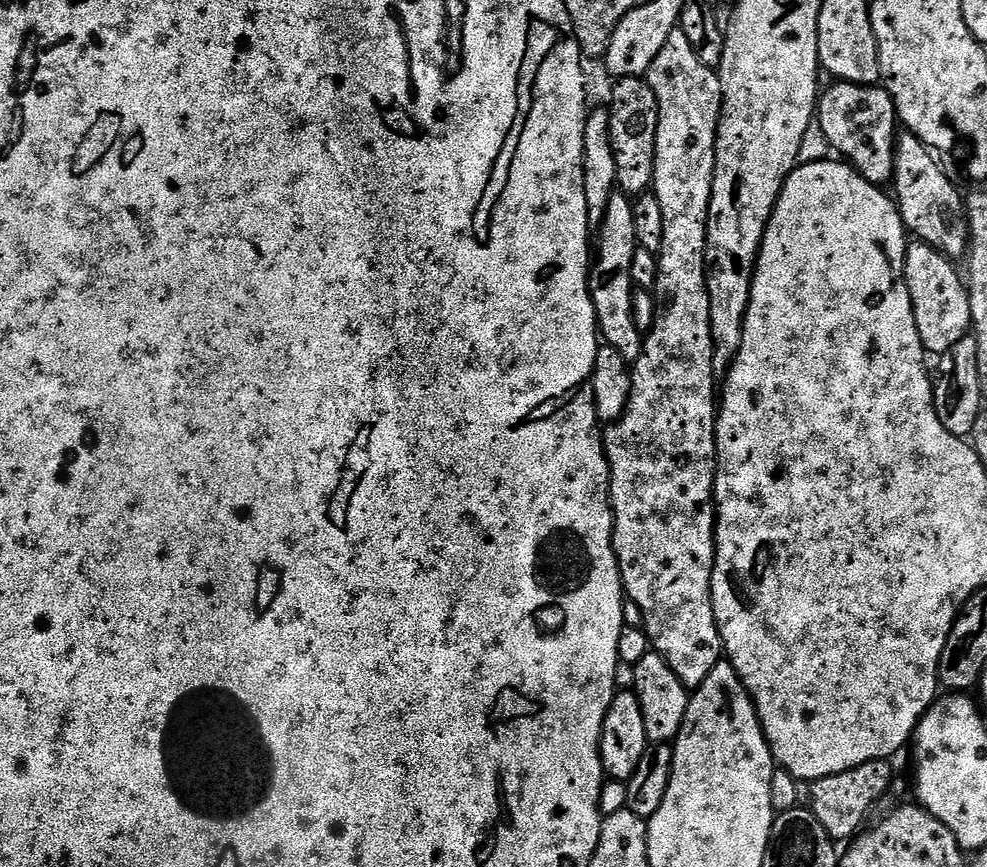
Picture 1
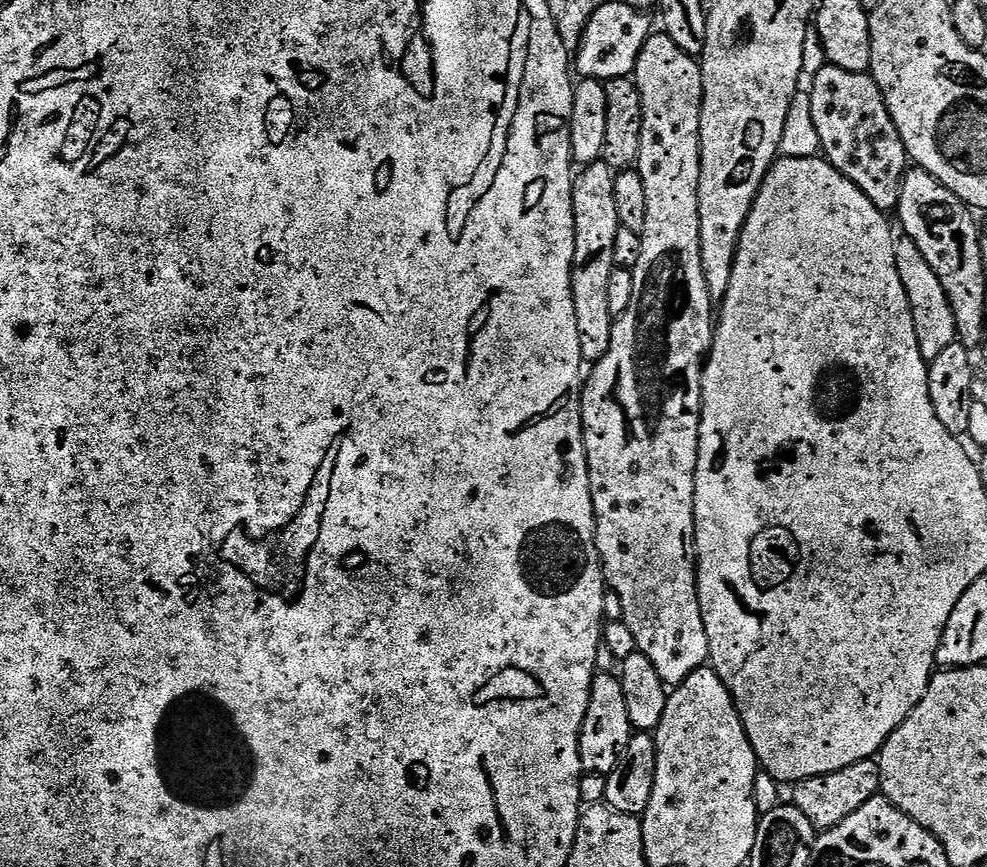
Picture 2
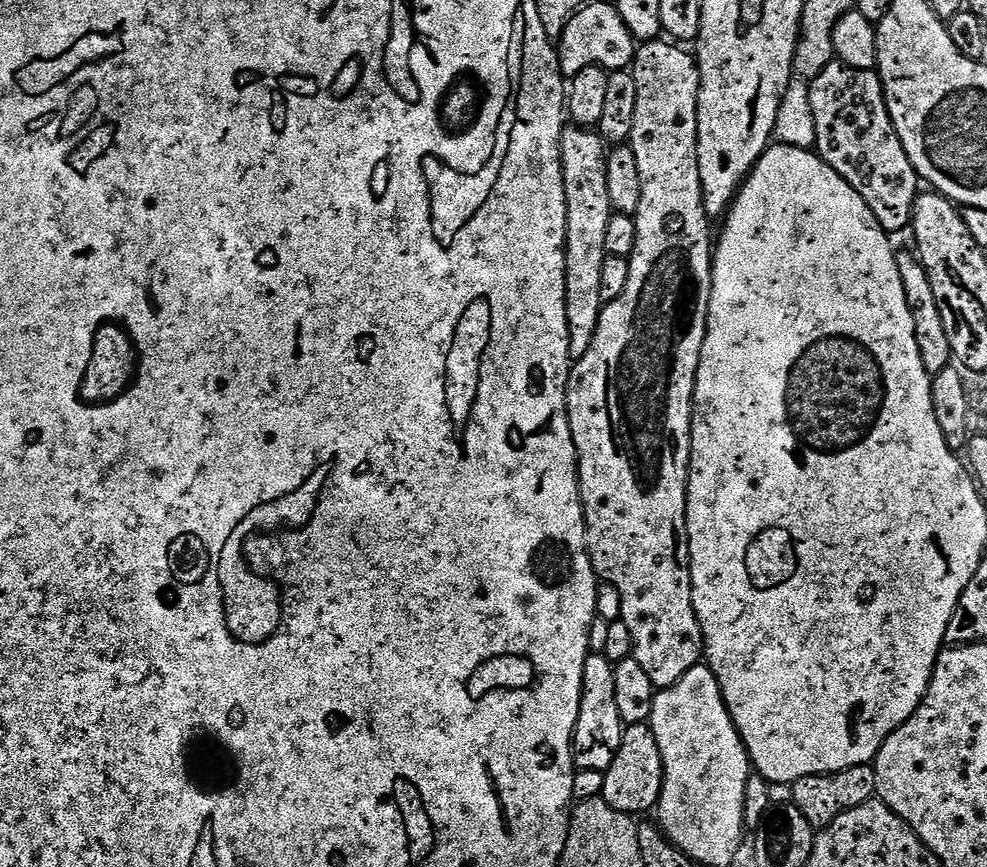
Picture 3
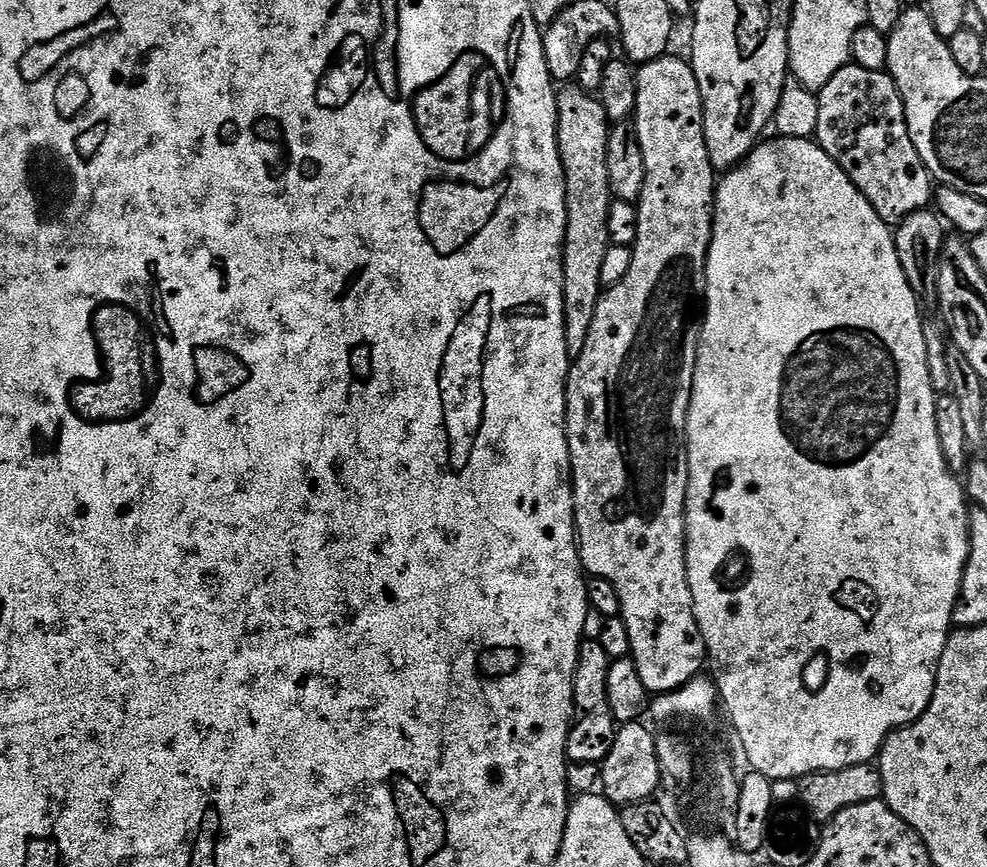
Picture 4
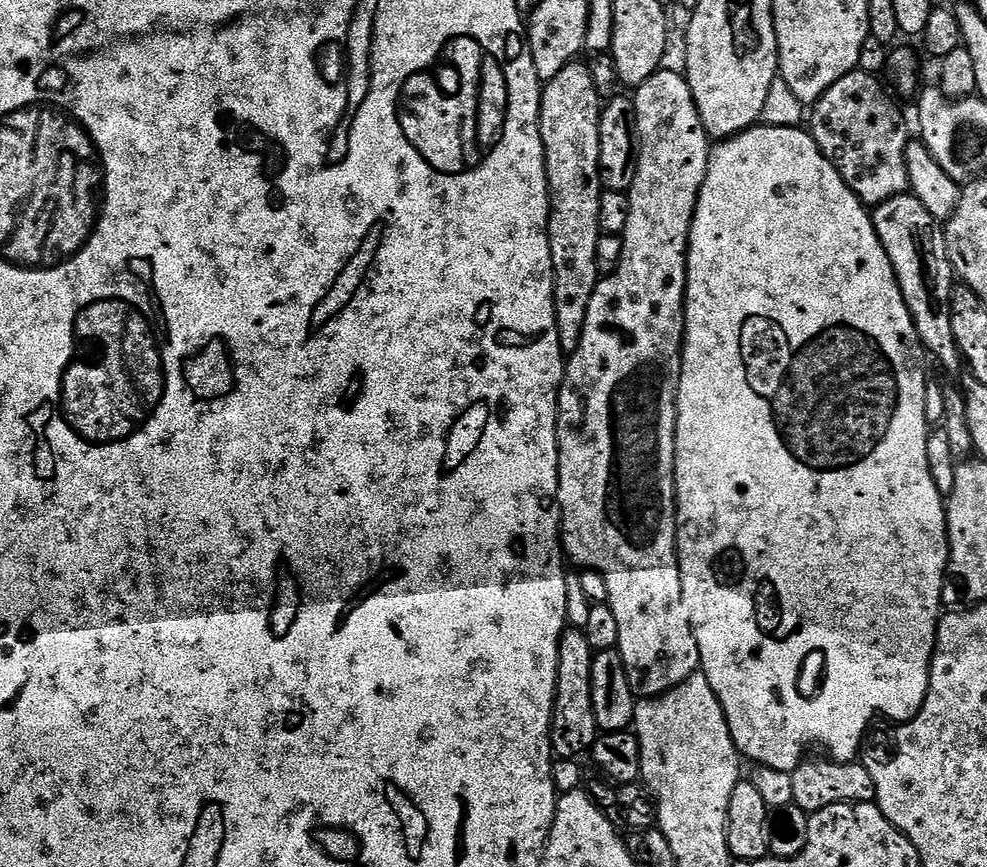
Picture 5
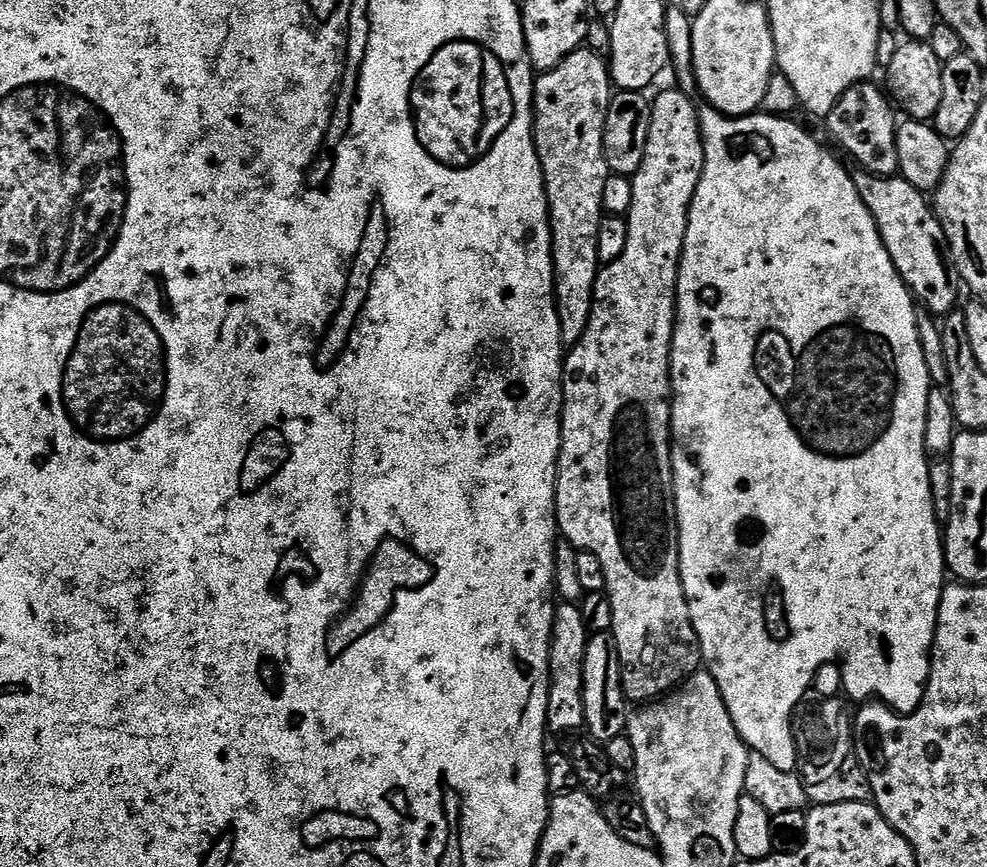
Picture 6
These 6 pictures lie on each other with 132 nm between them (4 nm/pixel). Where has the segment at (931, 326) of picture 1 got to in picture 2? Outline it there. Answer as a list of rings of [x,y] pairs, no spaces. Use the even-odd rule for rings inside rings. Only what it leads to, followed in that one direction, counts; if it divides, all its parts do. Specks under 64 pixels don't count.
[[[902,236],[897,239],[895,262],[907,292],[911,316],[914,318],[915,333],[918,335],[919,349],[922,350],[924,360],[932,363],[940,356],[942,350],[946,350],[947,346],[957,341],[953,308],[949,304],[949,299],[946,298],[941,282],[938,281],[938,276],[934,274],[934,270],[930,269],[930,264],[908,237]]]

